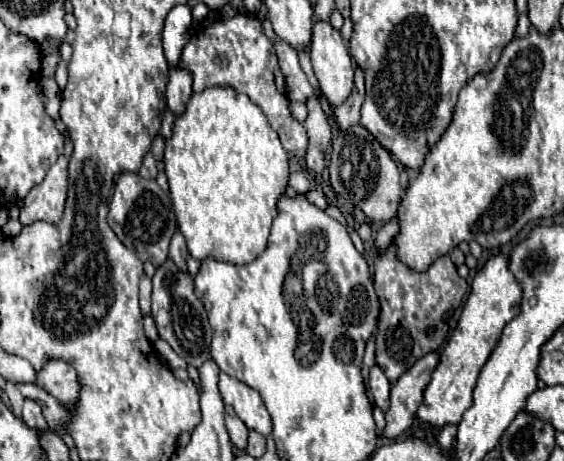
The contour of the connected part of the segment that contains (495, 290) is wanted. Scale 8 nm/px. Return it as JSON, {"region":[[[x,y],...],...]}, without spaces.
{"region":[[[504,253],[490,255],[474,275],[470,295],[462,307],[462,315],[456,323],[456,329],[452,331],[448,343],[444,345],[440,365],[436,367],[432,381],[424,391],[424,401],[416,413],[418,421],[428,423],[436,429],[450,423],[460,423],[462,413],[472,403],[474,383],[478,381],[478,375],[486,359],[490,357],[494,345],[498,343],[506,323],[510,323],[520,313],[520,305],[522,305],[522,287],[514,277],[514,273],[510,271],[510,257]]]}

